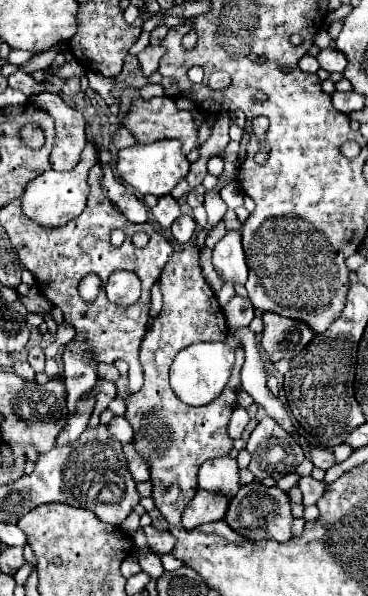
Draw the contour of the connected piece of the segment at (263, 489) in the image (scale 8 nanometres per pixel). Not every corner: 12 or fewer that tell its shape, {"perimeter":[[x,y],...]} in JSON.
{"perimeter":[[251,482],[225,522],[247,540],[291,538],[291,500]]}

